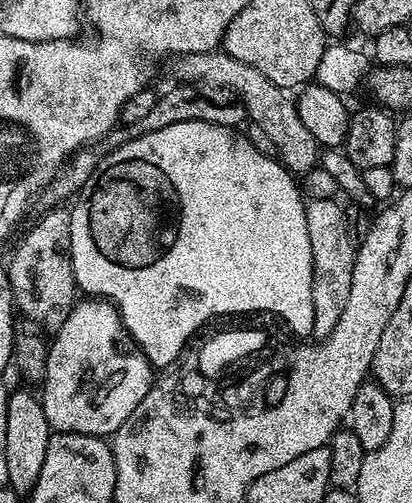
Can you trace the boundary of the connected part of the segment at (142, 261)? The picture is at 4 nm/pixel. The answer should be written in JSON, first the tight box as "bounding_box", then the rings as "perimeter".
{"bounding_box":[68,121,314,369],"perimeter":[[[178,121],[178,125],[166,125],[166,129],[139,135],[137,139],[129,139],[121,147],[111,148],[107,154],[92,170],[90,177],[84,182],[84,186],[80,188],[71,204],[73,207],[70,207],[68,256],[72,259],[77,288],[88,297],[107,297],[112,306],[120,310],[124,328],[140,346],[140,351],[153,368],[163,369],[177,362],[185,350],[184,342],[211,315],[236,315],[239,311],[269,311],[270,314],[284,319],[285,325],[296,334],[293,336],[312,335],[314,293],[310,233],[306,233],[304,212],[306,199],[302,194],[301,184],[297,182],[292,172],[285,169],[279,159],[262,157],[262,153],[258,153],[258,149],[254,149],[254,145],[248,140],[247,134],[206,121]]]}

